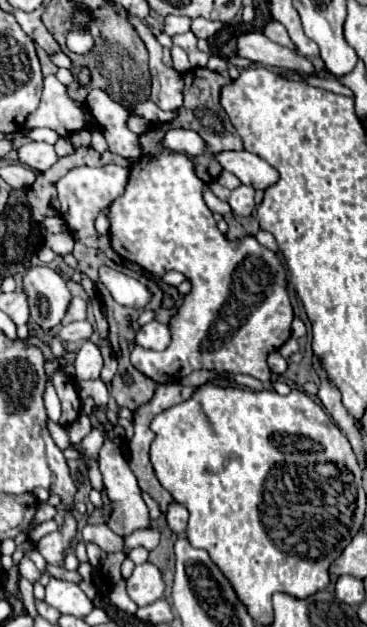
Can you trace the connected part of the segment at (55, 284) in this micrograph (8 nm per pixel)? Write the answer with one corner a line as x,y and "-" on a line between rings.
29,266
23,276
23,292
29,300
31,320
43,328
59,324
71,300
65,280
49,266

